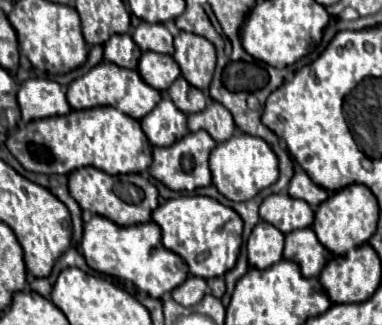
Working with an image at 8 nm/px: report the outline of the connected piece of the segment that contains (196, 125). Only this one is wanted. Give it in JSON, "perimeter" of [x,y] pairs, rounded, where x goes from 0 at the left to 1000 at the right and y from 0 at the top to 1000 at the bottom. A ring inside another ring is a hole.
{"perimeter":[[[560,308],[539,326],[534,345],[513,345],[492,357],[492,394],[497,406],[539,400],[565,437],[586,437],[618,406],[607,351],[576,314]]]}

